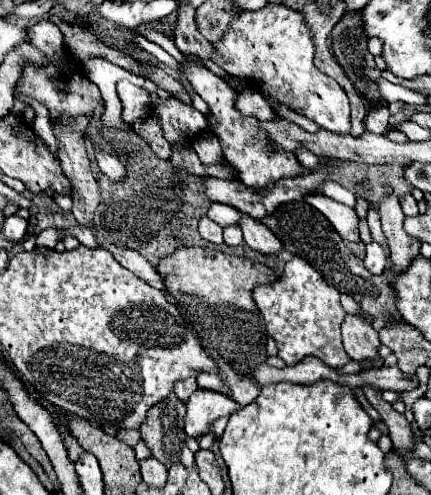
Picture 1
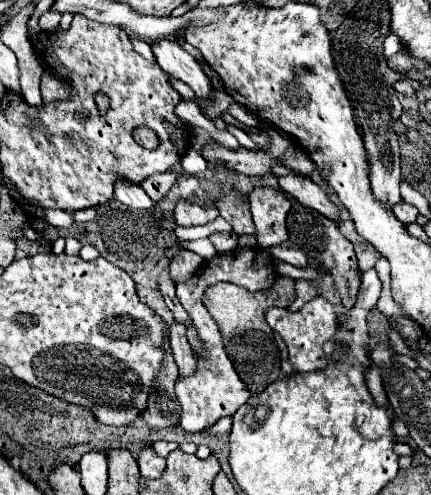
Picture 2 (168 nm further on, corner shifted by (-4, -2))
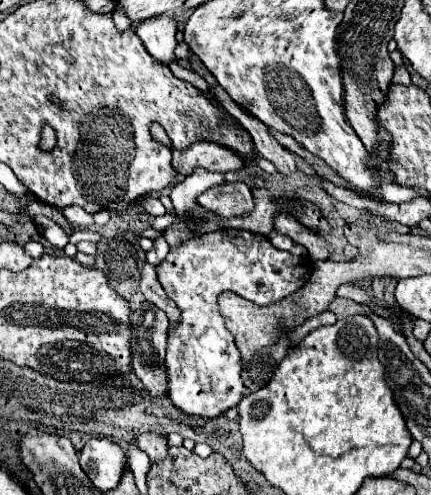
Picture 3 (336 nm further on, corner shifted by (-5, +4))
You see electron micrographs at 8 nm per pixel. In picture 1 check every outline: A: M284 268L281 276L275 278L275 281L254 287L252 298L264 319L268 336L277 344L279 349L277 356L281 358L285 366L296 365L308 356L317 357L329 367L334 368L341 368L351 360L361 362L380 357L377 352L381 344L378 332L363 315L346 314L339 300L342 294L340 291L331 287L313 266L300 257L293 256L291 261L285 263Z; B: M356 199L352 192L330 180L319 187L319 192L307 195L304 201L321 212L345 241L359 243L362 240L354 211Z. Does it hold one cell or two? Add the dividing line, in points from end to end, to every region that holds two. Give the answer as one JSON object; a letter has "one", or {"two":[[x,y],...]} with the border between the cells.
{"A":{"two":[[346,314],[339,325],[339,331],[343,348],[352,359]]},"B":{"two":[[317,192],[346,204],[353,209]]}}

